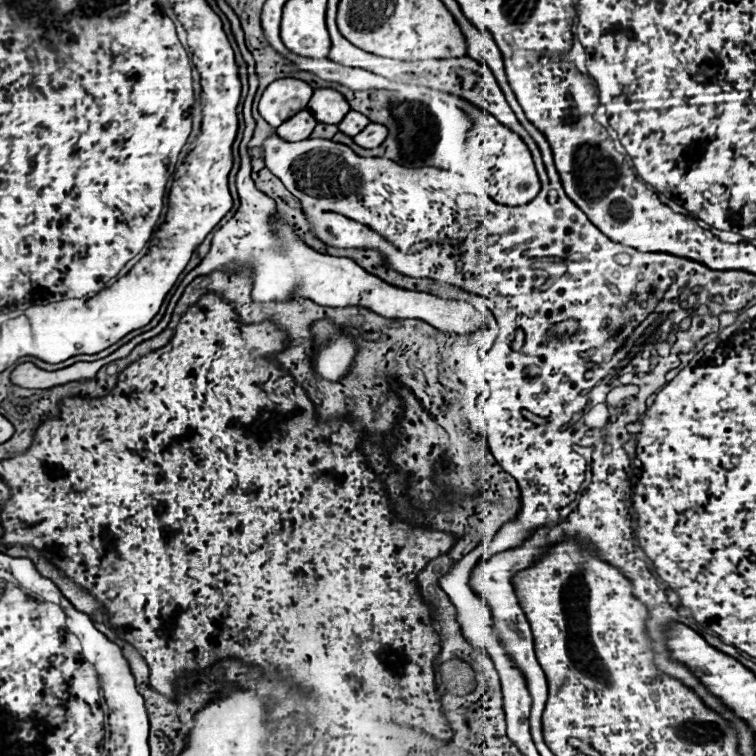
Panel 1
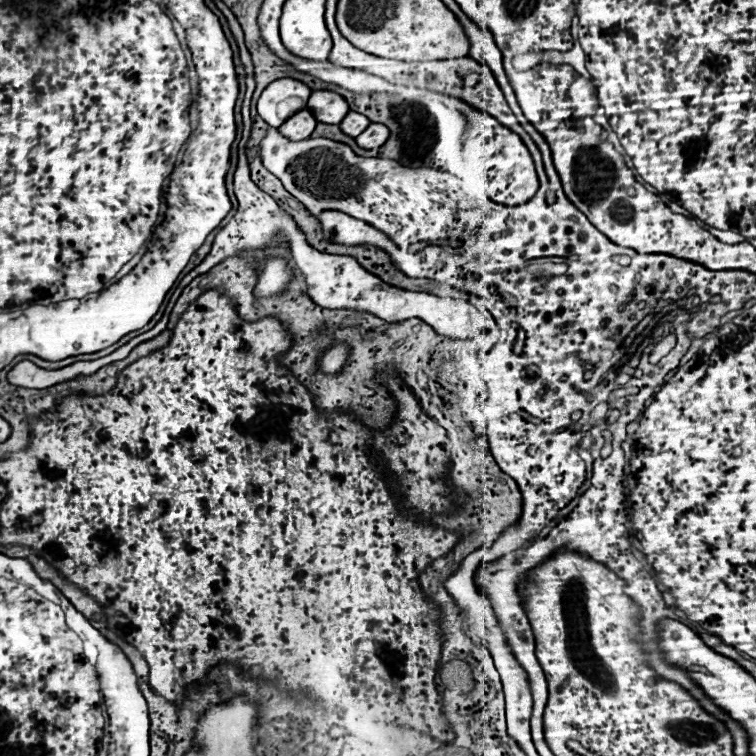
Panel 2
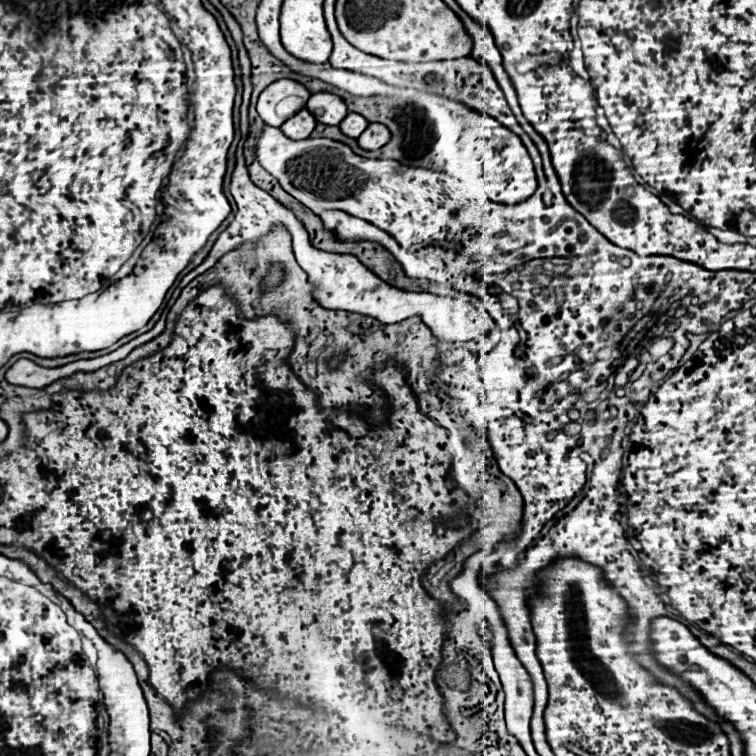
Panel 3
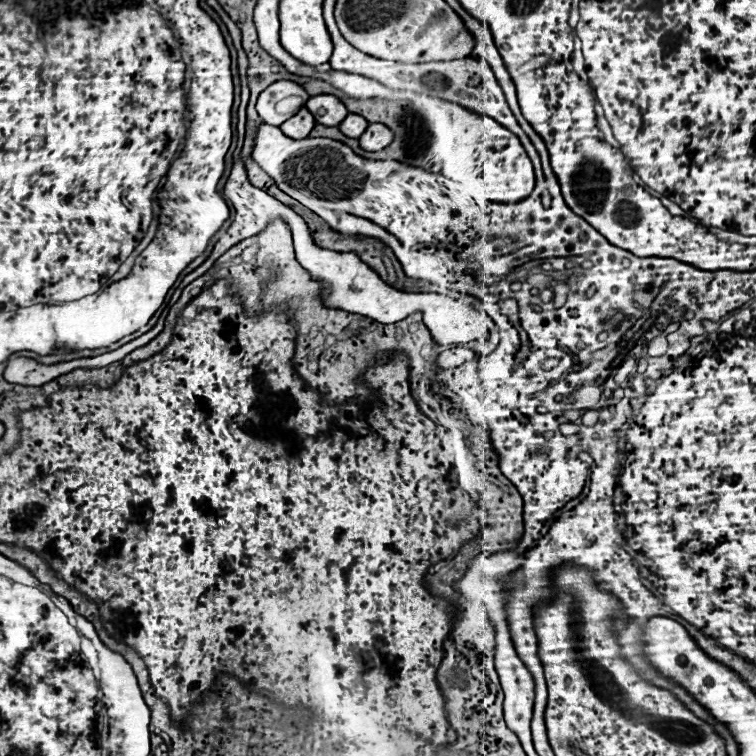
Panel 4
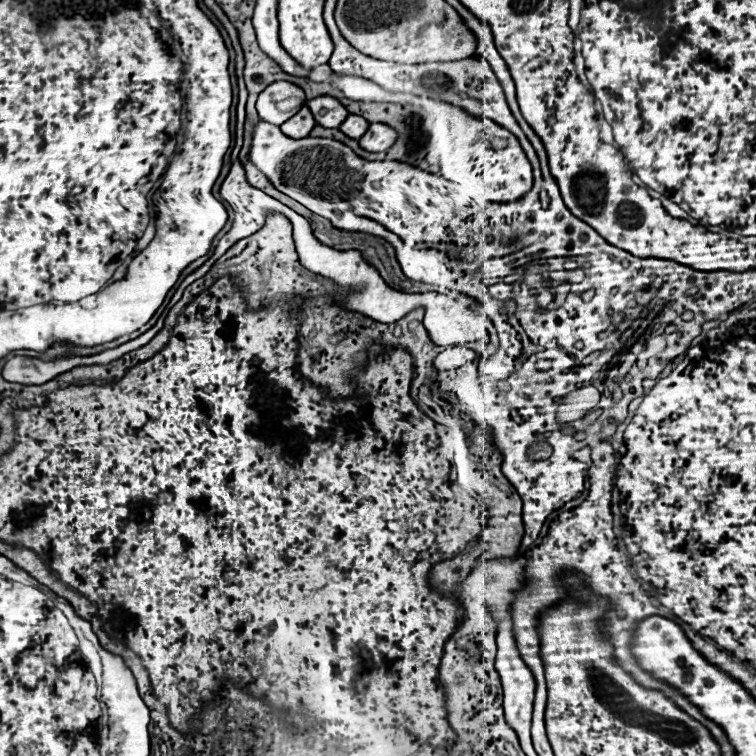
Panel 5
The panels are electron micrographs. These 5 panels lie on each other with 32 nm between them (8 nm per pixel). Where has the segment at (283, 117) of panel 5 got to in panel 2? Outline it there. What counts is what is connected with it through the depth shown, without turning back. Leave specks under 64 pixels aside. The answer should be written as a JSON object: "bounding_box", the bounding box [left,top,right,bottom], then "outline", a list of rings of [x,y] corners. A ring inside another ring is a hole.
{"bounding_box":[258,80,312,128],"outline":[[[274,80],[274,84],[270,84],[258,100],[258,114],[272,128],[278,128],[284,120],[306,108],[310,94],[312,90],[298,80]]]}

